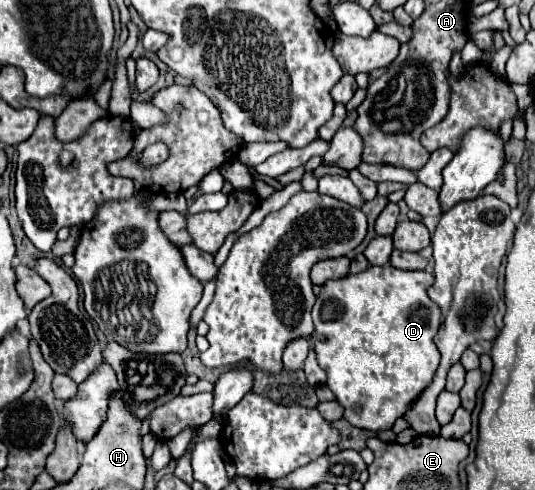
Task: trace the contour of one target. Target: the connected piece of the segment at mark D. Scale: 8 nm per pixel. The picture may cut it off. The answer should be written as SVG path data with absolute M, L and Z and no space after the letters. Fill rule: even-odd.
M384 264L370 266L360 274L348 274L342 280L330 280L322 286L312 308L316 326L314 346L318 364L328 376L326 384L344 408L344 418L352 426L370 432L392 428L396 418L402 418L410 410L410 404L414 404L422 390L432 382L440 364L440 352L434 346L434 334L440 326L440 310L426 294L432 282L434 276L430 272L408 272Z

